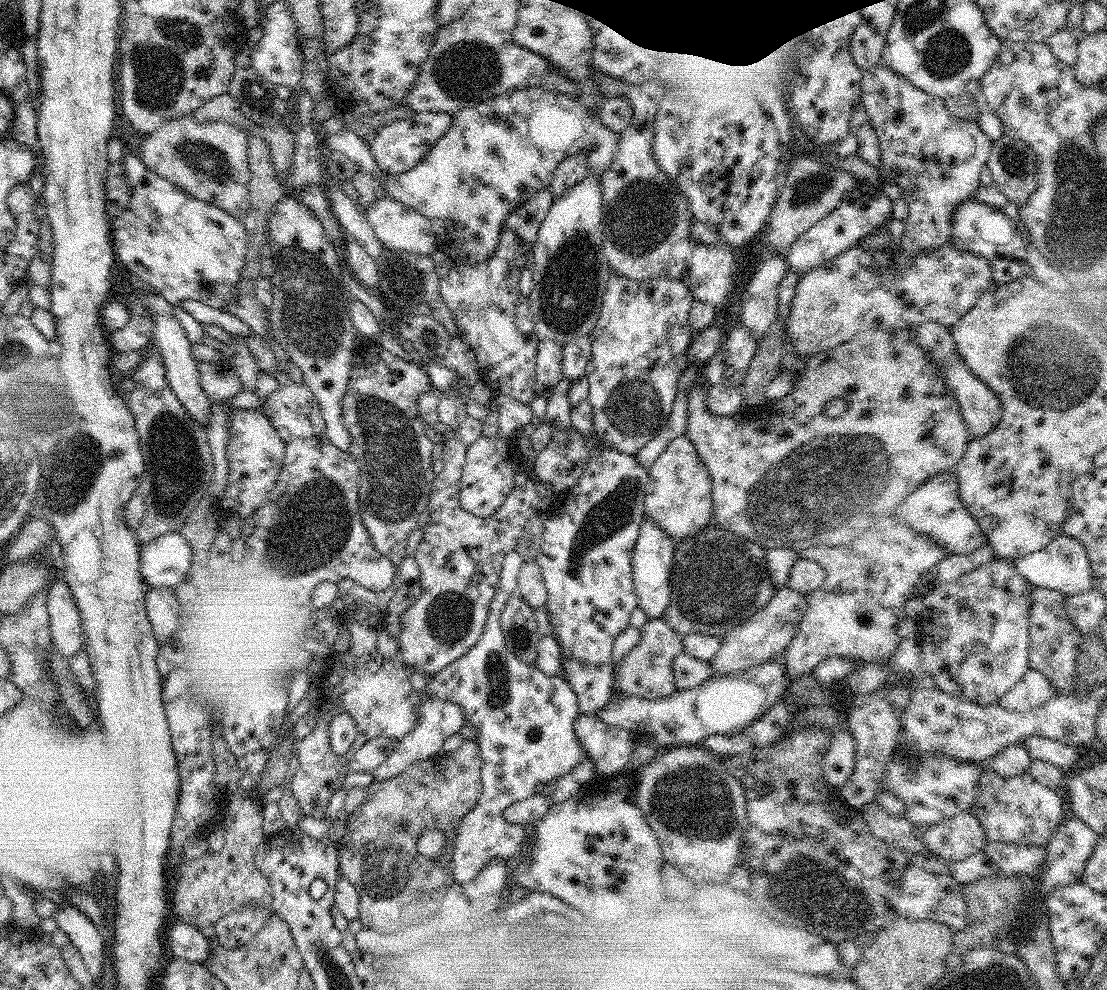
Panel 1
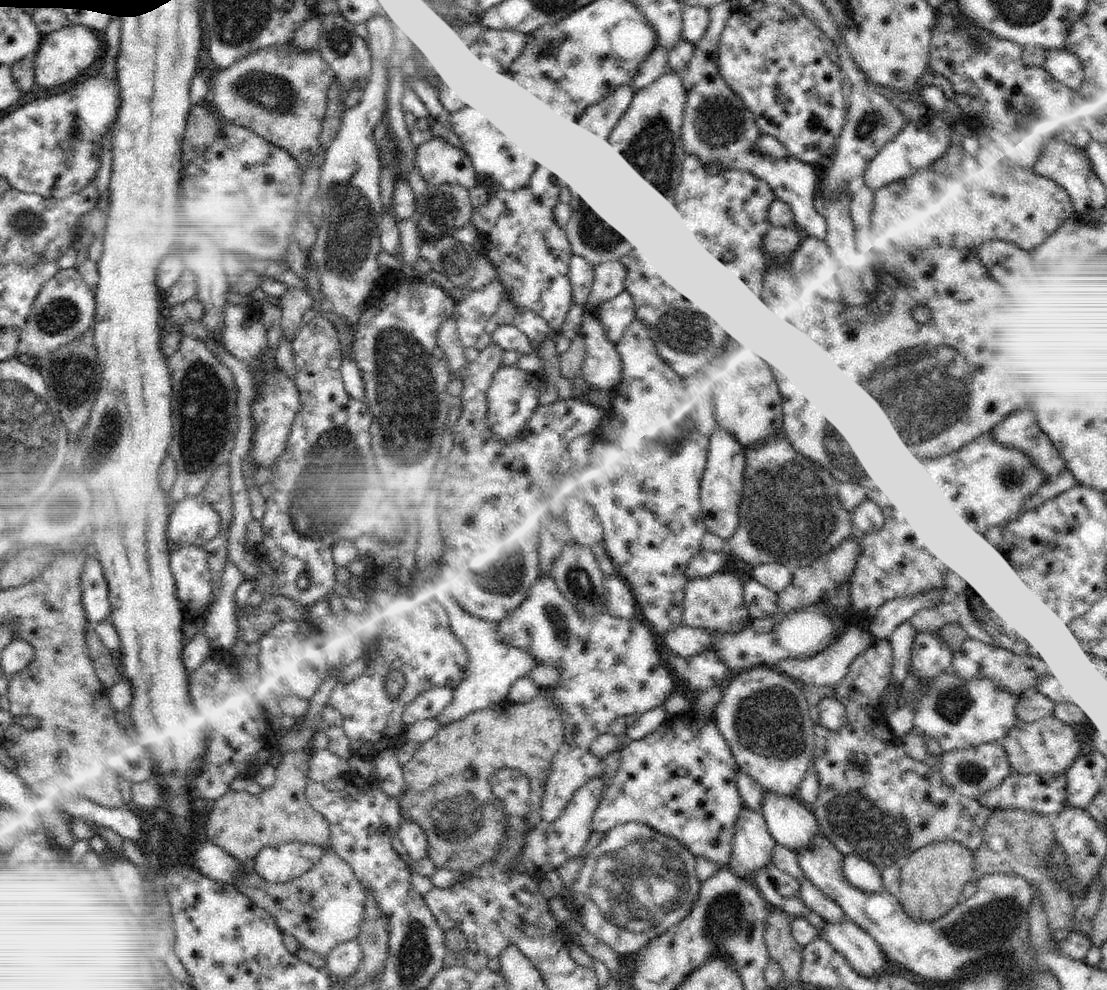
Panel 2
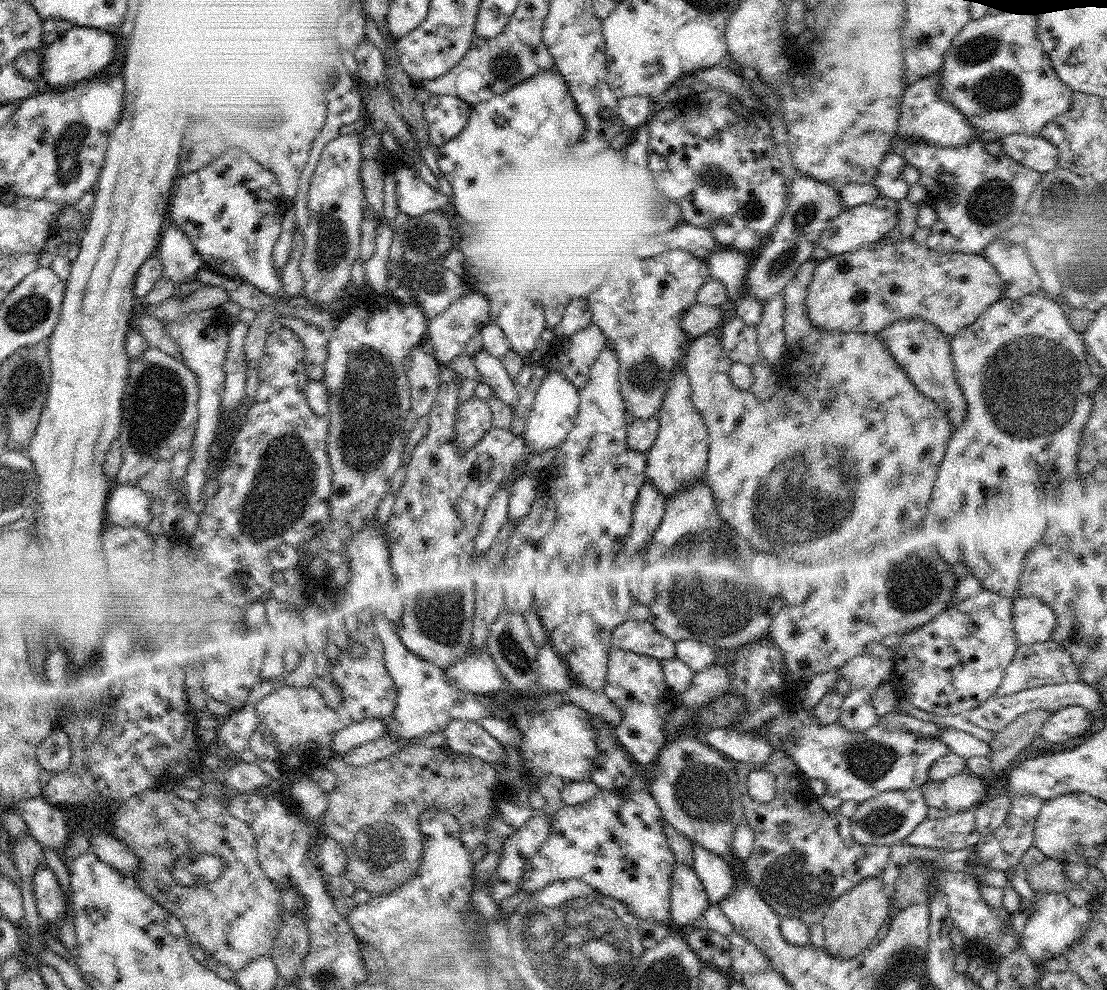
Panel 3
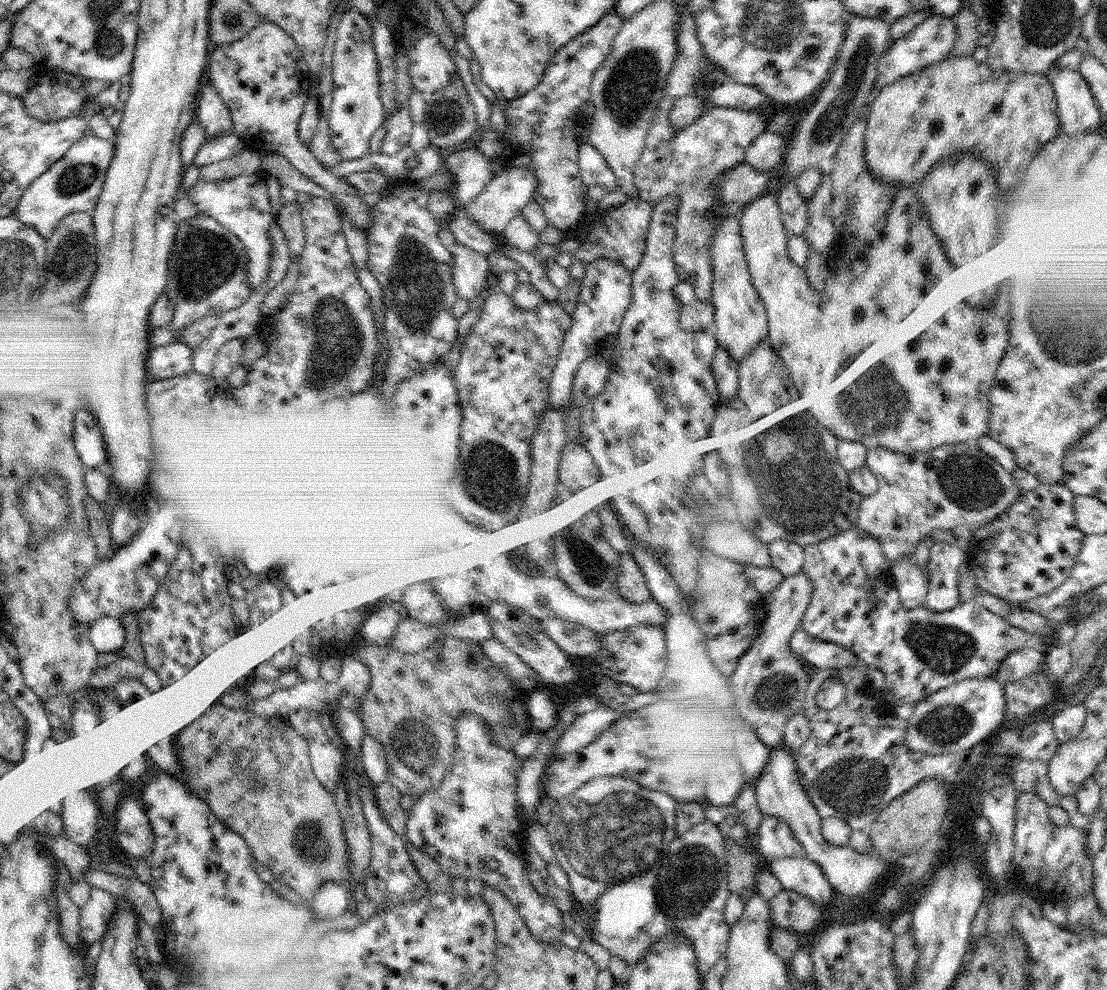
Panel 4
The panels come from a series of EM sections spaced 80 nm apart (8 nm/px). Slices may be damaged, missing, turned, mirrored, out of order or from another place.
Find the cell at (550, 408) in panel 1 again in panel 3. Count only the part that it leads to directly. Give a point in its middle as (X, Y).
(554, 415)

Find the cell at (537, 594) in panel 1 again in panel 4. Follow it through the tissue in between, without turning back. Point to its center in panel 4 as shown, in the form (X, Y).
(579, 471)

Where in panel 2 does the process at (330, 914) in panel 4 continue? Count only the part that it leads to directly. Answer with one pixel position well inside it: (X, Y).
(345, 959)

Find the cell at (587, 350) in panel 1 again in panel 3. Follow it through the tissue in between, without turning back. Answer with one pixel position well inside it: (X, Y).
(579, 315)

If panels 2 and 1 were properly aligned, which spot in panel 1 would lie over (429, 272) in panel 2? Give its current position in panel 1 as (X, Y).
(407, 349)

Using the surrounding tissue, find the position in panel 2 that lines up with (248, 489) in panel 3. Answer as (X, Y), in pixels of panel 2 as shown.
(302, 484)

